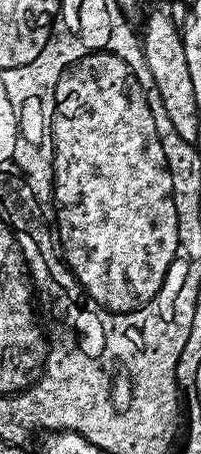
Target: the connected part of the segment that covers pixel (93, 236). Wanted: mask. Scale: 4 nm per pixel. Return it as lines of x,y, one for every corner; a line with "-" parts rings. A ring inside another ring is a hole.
82,55
60,78
55,91
53,133
64,137
66,149
72,149
74,143
74,175
64,177
64,185
58,191
58,201
61,202
62,236
66,241
66,252
70,264
77,270
78,276
86,282
86,286
94,297
111,309
134,308
142,304
156,288
165,272
167,261
172,252
178,250
178,232
176,231
176,203
172,195
172,175
168,171
168,159
164,159
160,138
156,133
156,122
150,121
150,109
146,109
146,101
142,101
142,93
138,93
138,85
134,85
134,77
130,77
130,69
122,65
122,57
91,57

